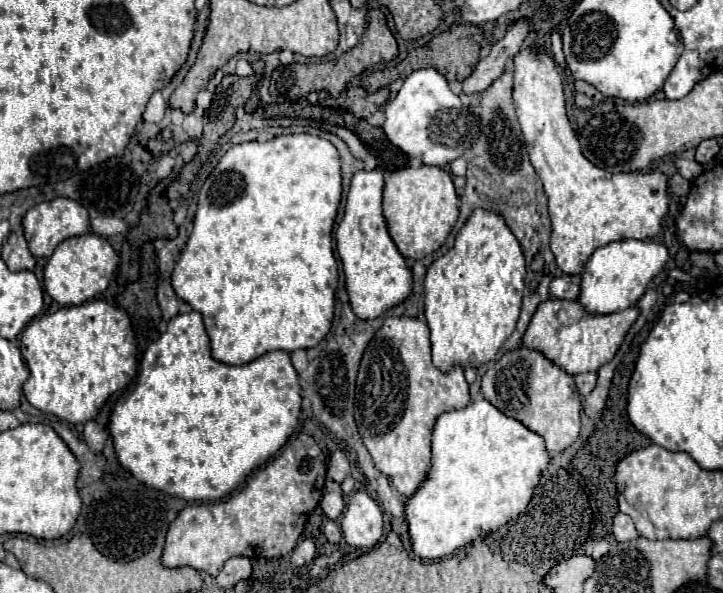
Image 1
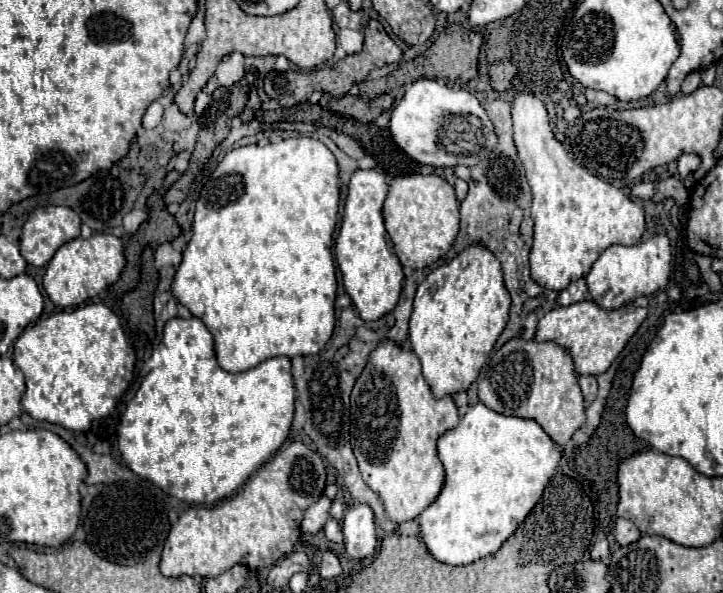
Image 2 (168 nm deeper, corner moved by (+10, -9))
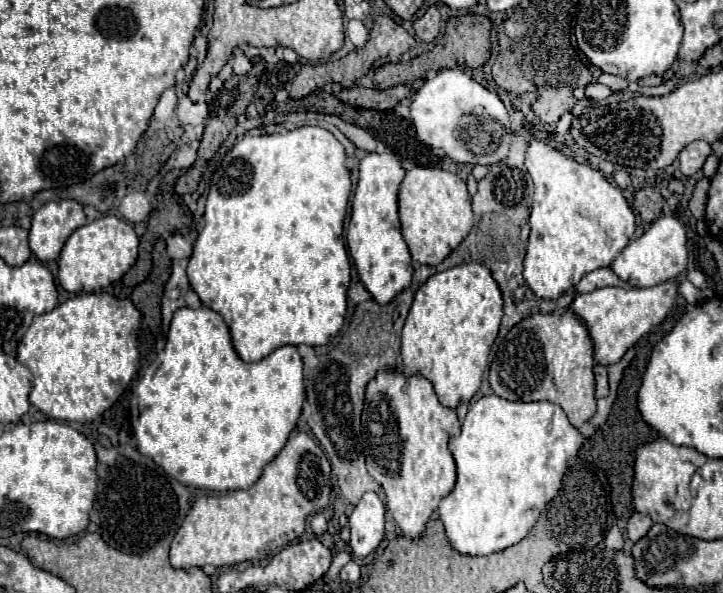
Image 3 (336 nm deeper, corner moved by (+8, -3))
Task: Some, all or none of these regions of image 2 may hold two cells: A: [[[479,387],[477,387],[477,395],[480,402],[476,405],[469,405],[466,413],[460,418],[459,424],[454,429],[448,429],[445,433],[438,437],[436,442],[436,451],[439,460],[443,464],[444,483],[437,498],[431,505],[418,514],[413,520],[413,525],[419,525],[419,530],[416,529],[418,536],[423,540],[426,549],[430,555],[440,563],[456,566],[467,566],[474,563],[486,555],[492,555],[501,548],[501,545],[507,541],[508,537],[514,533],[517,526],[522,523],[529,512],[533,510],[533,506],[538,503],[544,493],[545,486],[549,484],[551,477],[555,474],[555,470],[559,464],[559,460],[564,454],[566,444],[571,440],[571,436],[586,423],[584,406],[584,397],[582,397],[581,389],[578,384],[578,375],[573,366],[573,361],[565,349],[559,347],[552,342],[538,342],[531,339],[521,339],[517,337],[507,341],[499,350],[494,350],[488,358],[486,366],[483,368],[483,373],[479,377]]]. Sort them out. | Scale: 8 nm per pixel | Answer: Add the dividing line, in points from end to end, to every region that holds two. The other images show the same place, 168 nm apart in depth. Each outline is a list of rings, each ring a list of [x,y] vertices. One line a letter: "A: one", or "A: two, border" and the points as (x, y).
A: two, border (480, 402), (501, 414), (534, 420), (553, 443), (561, 449)

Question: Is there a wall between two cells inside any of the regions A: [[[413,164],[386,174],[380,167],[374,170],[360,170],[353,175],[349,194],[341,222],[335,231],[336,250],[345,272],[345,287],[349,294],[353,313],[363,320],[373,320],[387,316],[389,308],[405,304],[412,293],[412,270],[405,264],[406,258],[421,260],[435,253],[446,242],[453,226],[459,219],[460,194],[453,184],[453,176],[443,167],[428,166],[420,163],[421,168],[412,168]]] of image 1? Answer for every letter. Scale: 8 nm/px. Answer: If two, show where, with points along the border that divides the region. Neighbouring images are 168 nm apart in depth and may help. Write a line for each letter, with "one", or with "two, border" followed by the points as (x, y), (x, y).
A: two, border (385, 173), (381, 200), (382, 214), (386, 221), (388, 234), (396, 249), (405, 259)

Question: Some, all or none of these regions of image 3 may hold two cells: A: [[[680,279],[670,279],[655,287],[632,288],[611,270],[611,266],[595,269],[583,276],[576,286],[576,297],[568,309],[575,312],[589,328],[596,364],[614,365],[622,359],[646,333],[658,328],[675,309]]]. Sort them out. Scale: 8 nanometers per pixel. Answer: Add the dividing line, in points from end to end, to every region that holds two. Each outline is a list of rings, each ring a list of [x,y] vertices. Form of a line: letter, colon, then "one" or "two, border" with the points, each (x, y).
A: two, border (628, 287), (609, 285), (576, 294)

